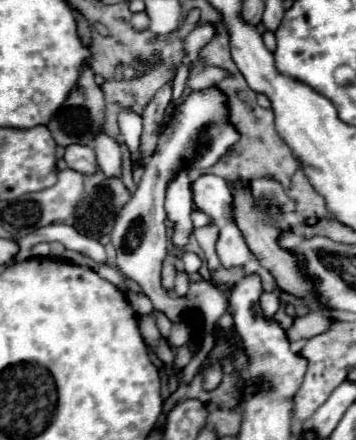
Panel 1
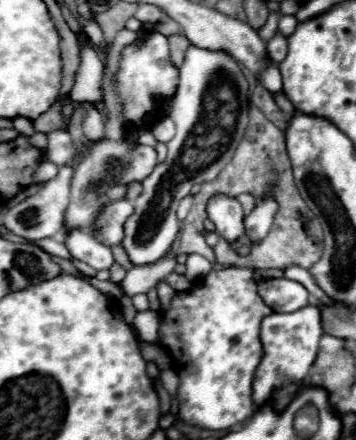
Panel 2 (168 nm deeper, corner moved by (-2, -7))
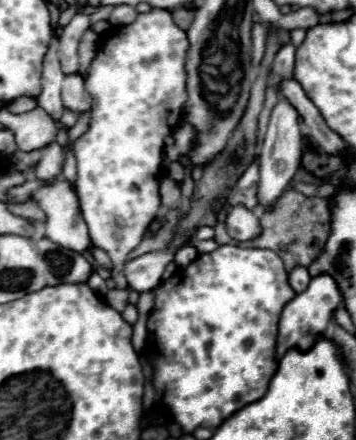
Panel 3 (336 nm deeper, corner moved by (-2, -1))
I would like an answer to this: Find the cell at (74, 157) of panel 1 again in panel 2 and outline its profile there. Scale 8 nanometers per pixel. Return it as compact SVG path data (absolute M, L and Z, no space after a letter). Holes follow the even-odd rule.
M55 130L55 132L47 134L47 148L41 150L41 160L49 160L49 156L51 156L53 164L63 166L63 164L71 162L75 158L75 154L77 154L77 150L73 146L69 132L67 130ZM49 146L53 146L51 152L49 152Z

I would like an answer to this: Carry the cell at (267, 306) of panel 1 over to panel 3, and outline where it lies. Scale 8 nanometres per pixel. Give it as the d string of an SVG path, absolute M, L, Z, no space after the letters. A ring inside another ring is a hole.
M297 266L297 268L293 268L293 270L289 272L289 286L291 286L297 294L307 288L309 280L311 280L311 276L309 276L307 268L303 268L303 266Z

